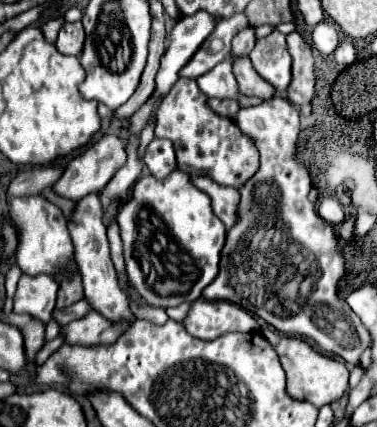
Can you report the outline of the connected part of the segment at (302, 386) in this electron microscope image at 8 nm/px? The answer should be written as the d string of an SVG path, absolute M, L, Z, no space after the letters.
M271 327L261 329L261 334L279 353L279 359L283 361L283 369L287 373L287 391L295 399L305 399L305 401L311 401L315 407L323 407L333 401L339 401L343 395L349 393L349 369L345 367L345 363L325 357L321 353L315 353L305 341L297 337L281 335Z

